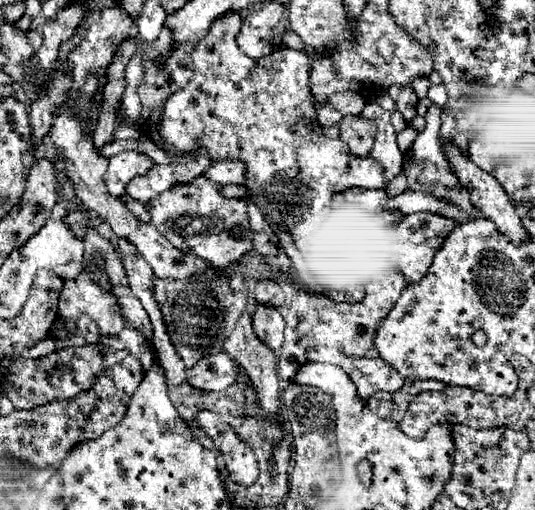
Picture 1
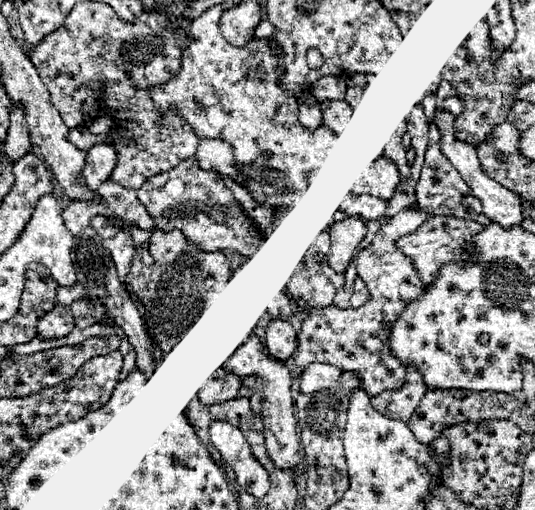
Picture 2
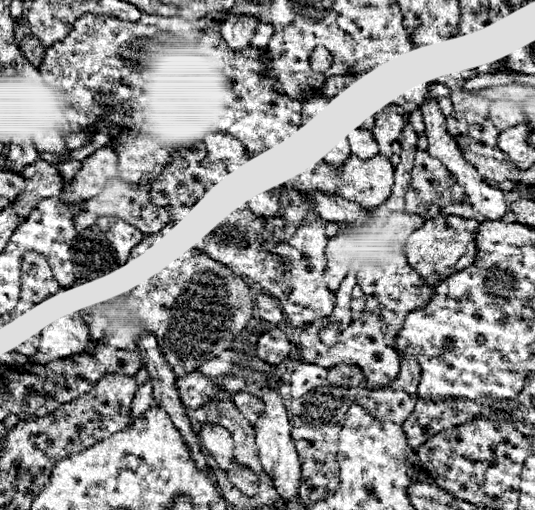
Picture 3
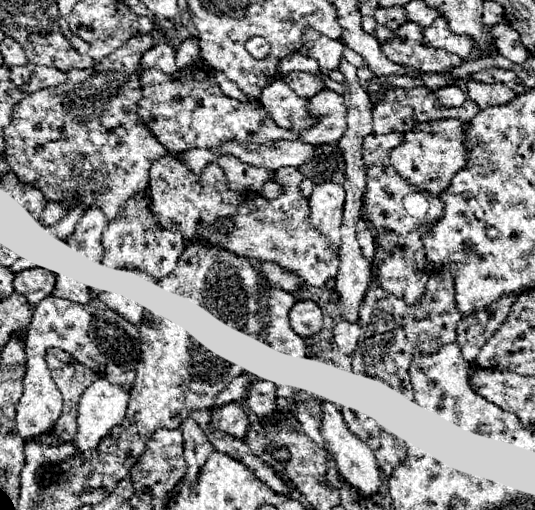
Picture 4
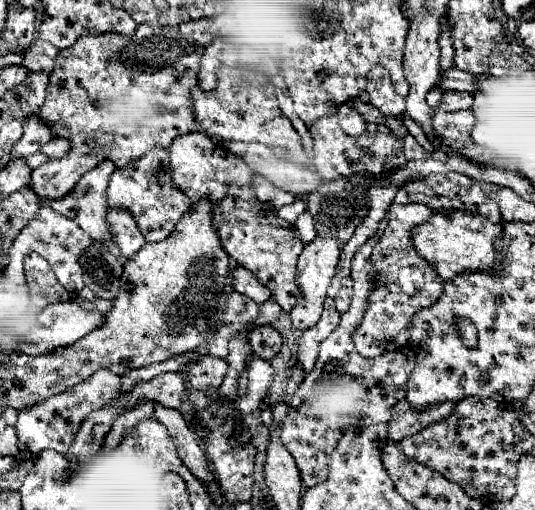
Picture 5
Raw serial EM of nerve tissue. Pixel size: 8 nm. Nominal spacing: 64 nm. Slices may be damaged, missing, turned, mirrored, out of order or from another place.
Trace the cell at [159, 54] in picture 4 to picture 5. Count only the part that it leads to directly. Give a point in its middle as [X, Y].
[222, 51]

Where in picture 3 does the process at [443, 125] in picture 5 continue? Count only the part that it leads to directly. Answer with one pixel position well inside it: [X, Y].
[480, 145]

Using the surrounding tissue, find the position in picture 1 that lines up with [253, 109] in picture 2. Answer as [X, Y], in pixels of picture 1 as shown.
[271, 122]

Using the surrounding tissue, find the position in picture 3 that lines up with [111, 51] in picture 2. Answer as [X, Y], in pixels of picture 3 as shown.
[119, 55]

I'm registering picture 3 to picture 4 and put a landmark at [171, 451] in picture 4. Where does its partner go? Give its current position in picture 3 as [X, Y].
[115, 401]

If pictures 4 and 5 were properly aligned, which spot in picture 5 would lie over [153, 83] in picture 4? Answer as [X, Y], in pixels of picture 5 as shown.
[215, 65]

